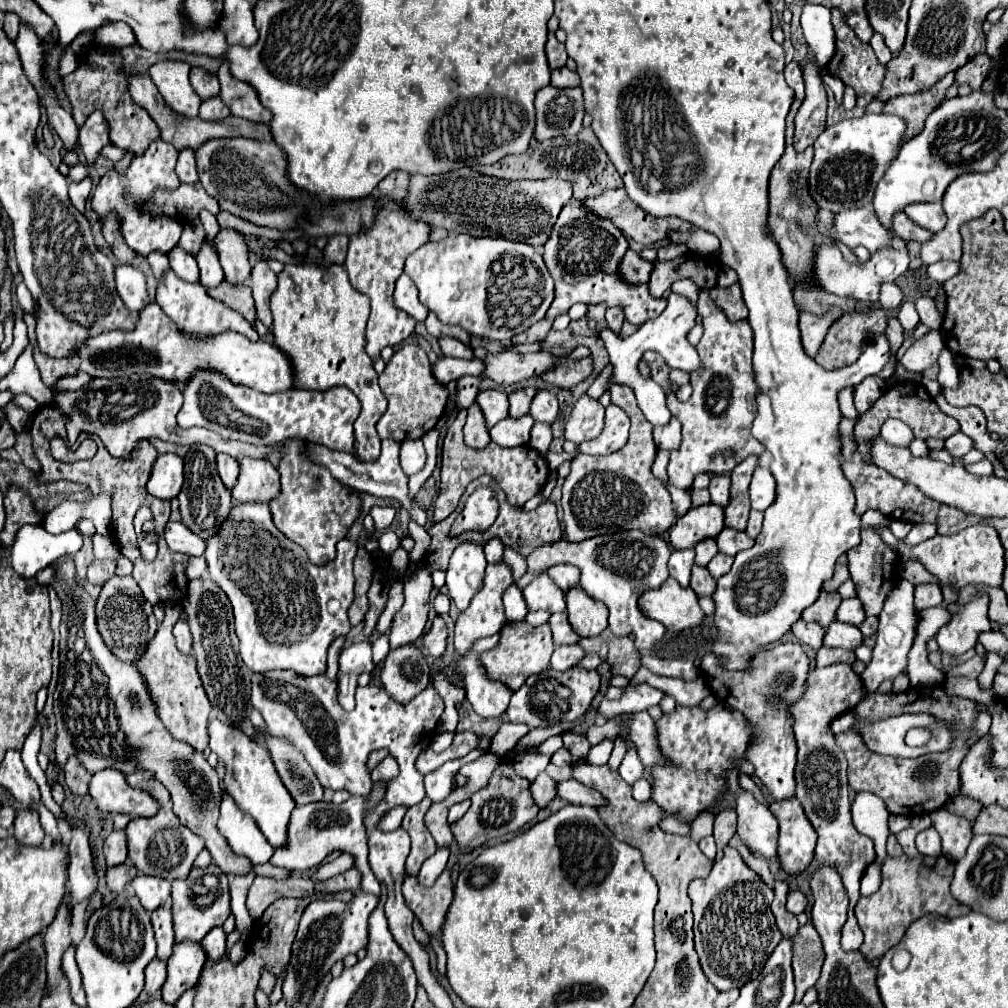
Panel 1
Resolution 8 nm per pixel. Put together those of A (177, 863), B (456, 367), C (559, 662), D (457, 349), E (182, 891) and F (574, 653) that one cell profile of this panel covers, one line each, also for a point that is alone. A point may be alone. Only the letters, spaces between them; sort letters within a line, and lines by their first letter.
A
B
C F
D
E

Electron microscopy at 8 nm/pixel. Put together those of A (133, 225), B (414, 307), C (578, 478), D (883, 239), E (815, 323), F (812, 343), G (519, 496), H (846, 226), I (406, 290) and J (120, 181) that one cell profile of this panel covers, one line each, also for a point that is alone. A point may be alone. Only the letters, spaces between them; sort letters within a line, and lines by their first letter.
A J
B I
C
D H
E F
G

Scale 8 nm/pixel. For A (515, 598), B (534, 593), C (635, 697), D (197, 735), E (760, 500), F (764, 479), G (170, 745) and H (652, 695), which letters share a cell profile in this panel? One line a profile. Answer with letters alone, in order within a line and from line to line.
A
B
C H
D
E F
G

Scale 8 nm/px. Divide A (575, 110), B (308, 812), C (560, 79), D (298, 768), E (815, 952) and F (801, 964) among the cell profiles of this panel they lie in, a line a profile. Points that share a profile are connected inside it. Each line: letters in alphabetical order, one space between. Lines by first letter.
A
B
C
D
E F

